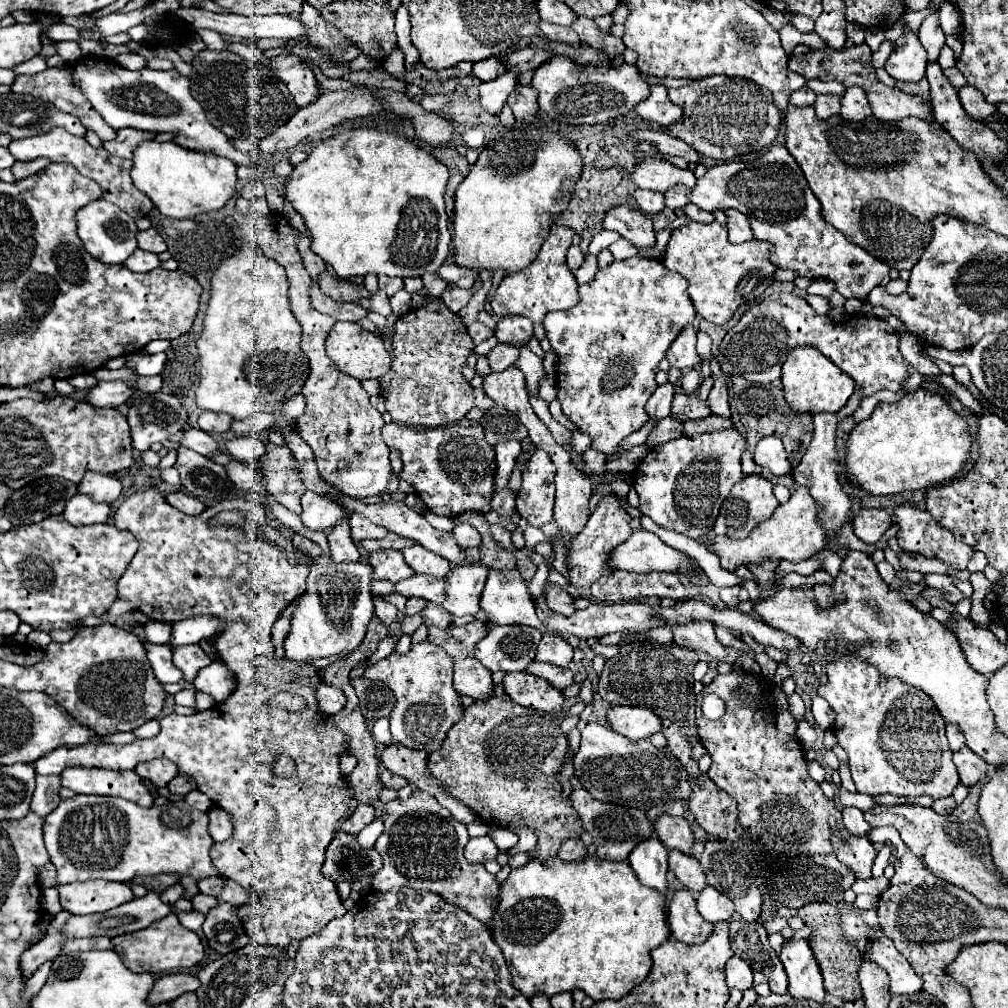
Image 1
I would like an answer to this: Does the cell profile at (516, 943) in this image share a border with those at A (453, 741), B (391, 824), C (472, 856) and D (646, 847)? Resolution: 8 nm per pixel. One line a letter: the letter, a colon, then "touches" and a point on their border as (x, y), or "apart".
A: touches (543, 861)
B: touches (495, 905)
C: apart
D: touches (644, 884)

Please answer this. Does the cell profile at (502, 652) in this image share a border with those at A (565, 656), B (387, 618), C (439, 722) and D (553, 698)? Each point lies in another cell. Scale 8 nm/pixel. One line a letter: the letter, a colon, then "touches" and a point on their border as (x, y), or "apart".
A: touches (537, 646)
B: apart
C: apart
D: touches (515, 671)

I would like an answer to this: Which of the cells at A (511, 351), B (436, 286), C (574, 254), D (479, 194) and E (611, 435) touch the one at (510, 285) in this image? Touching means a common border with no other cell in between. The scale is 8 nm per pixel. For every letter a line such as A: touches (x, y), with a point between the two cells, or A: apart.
A: apart
B: apart
C: touches (566, 261)
D: touches (537, 254)
E: touches (564, 309)

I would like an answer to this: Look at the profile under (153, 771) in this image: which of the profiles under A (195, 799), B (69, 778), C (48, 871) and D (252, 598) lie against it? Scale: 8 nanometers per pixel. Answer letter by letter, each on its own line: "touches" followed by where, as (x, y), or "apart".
A: apart
B: touches (138, 775)
C: apart
D: touches (161, 757)

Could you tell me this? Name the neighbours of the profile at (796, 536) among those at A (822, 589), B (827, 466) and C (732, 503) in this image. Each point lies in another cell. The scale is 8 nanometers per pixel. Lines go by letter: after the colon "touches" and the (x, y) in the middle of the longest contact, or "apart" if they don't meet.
A: apart
B: touches (817, 510)
C: touches (750, 531)

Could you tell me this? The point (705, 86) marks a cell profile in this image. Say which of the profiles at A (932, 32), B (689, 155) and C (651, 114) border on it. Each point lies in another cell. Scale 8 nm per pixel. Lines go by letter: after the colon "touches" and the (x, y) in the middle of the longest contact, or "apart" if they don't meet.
A: apart
B: touches (685, 142)
C: touches (678, 106)

